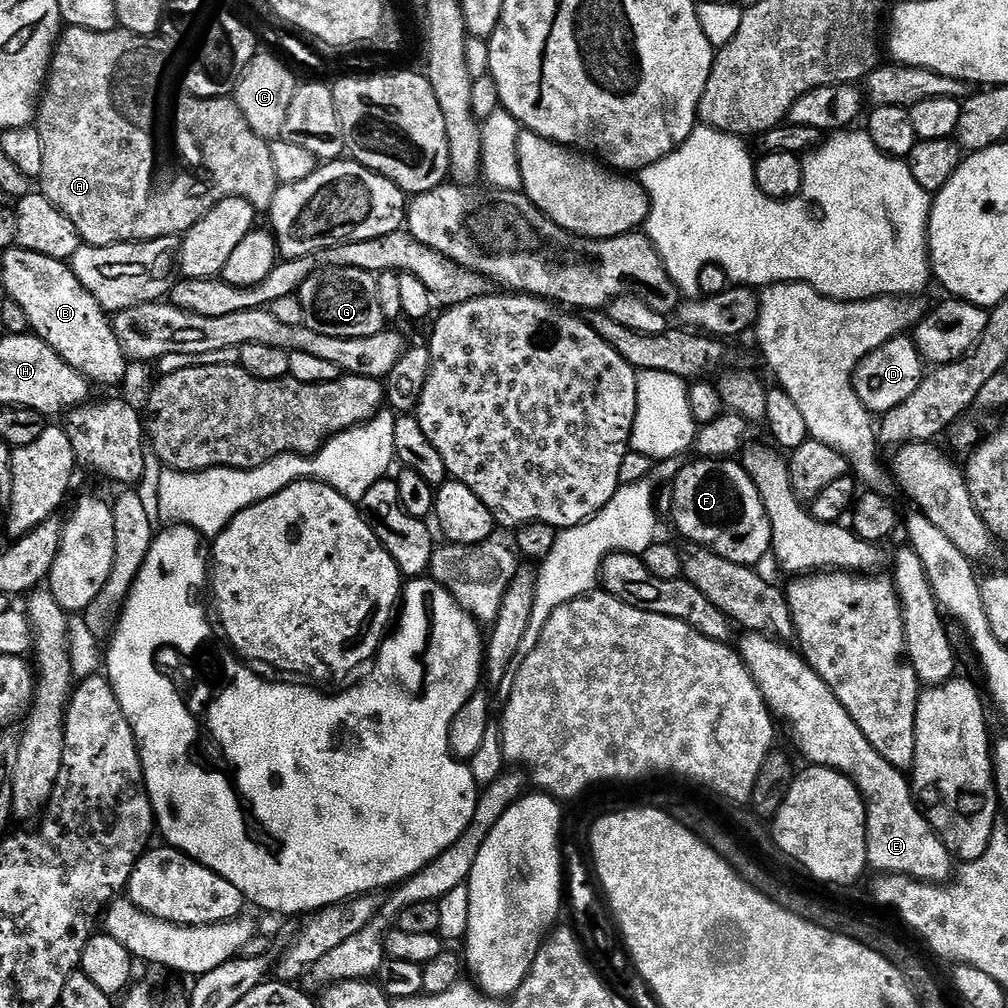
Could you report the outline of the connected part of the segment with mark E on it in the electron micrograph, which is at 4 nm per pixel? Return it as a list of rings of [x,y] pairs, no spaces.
[[[744,634],[741,637],[740,659],[748,667],[769,709],[792,727],[807,763],[842,772],[856,784],[868,815],[869,865],[876,867],[880,874],[907,876],[909,880],[931,886],[943,885],[952,872],[954,857],[924,817],[912,795],[909,777],[890,766],[882,754],[866,742],[842,702],[838,702],[830,686],[804,661],[803,655],[792,653],[788,646],[767,636]]]

